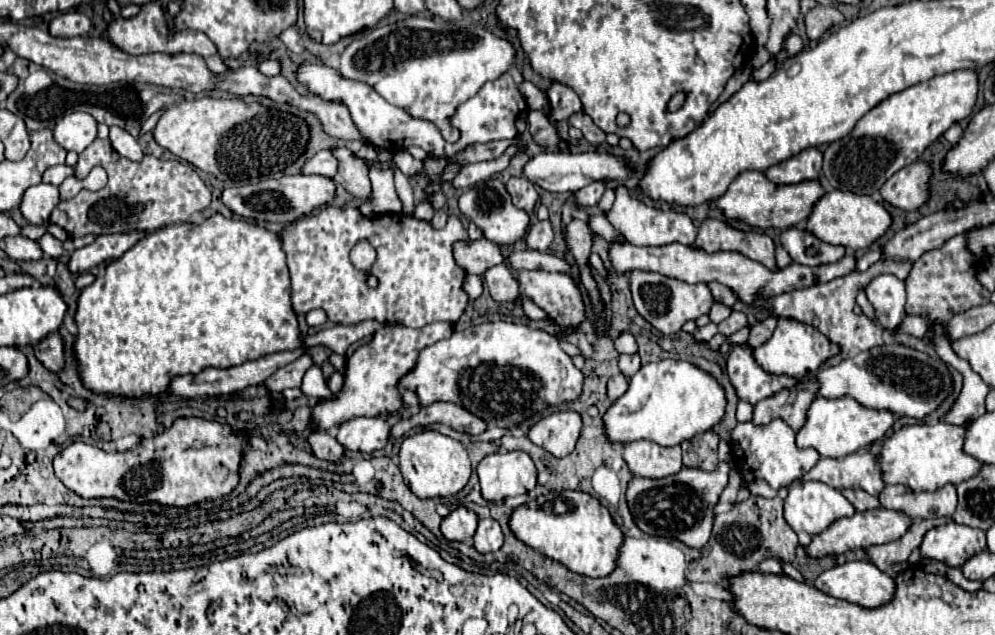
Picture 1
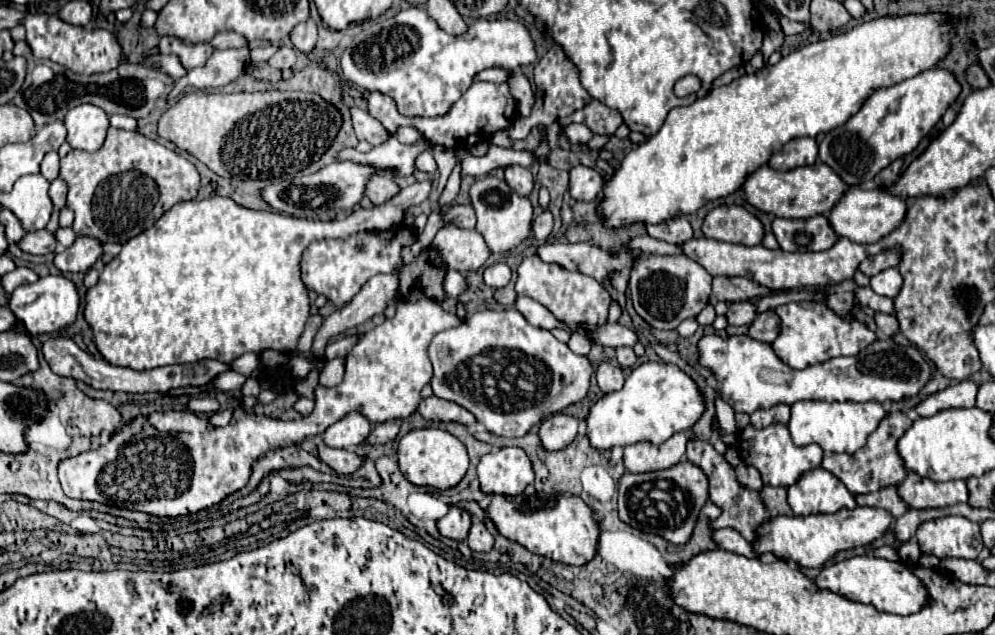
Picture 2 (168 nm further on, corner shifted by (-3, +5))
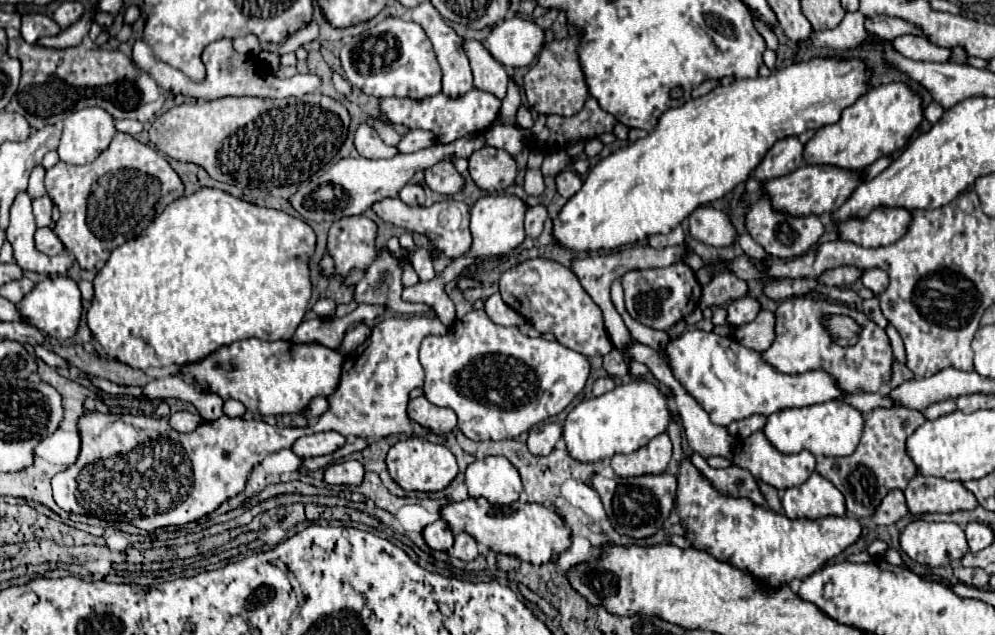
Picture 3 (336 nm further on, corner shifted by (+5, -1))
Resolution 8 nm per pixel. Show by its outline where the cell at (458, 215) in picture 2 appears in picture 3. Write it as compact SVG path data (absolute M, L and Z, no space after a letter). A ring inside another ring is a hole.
M399 197L397 199L383 199L373 205L373 211L383 219L397 227L423 233L431 239L431 243L449 259L457 259L469 253L471 247L471 233L469 233L469 207L463 201L445 199L441 203L433 203L431 207L407 207Z

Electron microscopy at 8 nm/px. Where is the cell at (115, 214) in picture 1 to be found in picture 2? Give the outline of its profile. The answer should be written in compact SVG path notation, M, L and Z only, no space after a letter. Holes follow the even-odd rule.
M109 127L109 133L107 133L101 149L97 149L93 153L75 149L67 157L63 157L59 177L69 183L65 207L75 213L73 231L77 235L97 237L103 243L115 243L115 241L127 243L131 237L149 229L173 205L177 205L181 201L193 201L201 189L199 171L191 161L187 161L185 157L177 155L175 151L163 147L161 143L143 137L137 131L123 131L123 129L115 129L115 127Z

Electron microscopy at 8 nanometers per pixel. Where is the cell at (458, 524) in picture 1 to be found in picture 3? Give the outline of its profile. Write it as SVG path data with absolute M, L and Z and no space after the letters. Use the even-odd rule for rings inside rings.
M443 519L427 525L423 529L423 539L435 551L447 551L453 547L453 533Z

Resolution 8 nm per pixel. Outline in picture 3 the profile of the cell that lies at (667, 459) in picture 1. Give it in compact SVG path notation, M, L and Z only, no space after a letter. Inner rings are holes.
M667 433L653 437L645 447L629 455L613 455L611 467L617 477L637 477L637 475L657 475L665 473L671 459L671 441Z

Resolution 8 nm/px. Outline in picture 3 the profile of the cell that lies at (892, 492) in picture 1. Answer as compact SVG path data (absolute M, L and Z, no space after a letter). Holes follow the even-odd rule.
M915 475L905 489L907 505L913 515L921 513L955 513L975 509L979 503L961 481Z

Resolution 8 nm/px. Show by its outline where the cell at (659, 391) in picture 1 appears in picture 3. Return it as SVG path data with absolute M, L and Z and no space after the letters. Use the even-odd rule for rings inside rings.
M639 379L627 385L619 385L601 397L581 401L577 407L573 407L563 421L563 439L567 453L573 459L581 463L595 463L617 453L637 451L653 437L663 433L669 421L671 413L667 409L665 393L655 383Z

